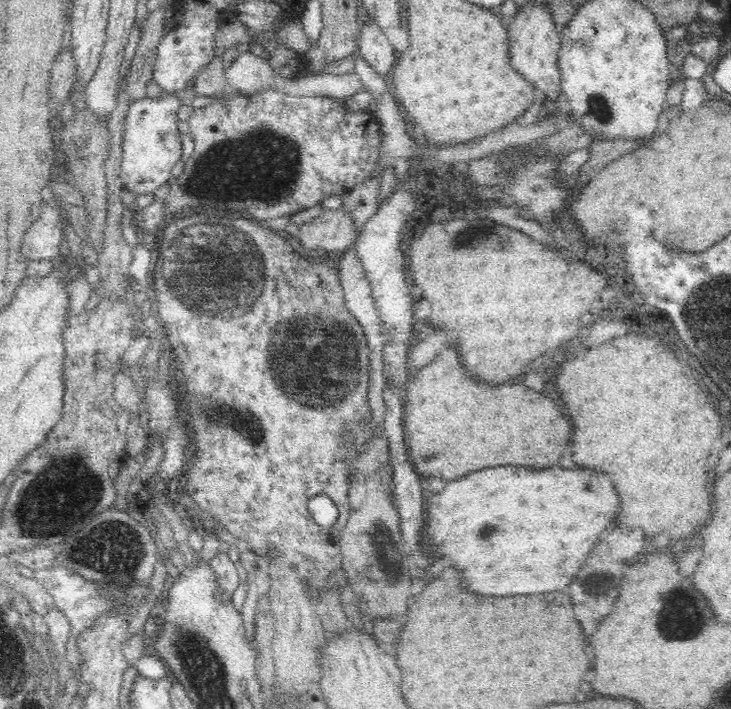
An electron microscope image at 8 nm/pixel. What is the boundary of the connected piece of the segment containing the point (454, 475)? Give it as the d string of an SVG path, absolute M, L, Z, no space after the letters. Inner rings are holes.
M446 346L428 366L417 370L414 380L410 378L404 384L408 392L403 394L406 396L404 444L418 476L457 480L468 472L506 464L534 470L556 466L572 432L570 422L562 416L558 406L544 394L530 392L524 384L502 384L498 386L498 394L474 394L476 390L484 390L484 386L466 378L458 356L456 350ZM476 412L484 416L476 416ZM434 450L442 456L428 456Z

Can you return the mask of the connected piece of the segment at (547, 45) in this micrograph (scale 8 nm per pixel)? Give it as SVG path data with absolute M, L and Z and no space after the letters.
M529 2L507 25L512 68L518 70L524 80L531 82L544 94L543 117L549 110L556 108L558 103L562 102L562 97L558 96L561 91L561 76L558 68L561 35L556 30L550 9L544 5L534 5L534 2Z

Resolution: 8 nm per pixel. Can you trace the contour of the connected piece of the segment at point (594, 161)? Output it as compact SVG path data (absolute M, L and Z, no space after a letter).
M620 138L604 141L594 140L587 146L587 149L589 150L590 157L577 170L578 176L582 178L582 182L585 179L589 179L599 169L608 166L608 164L619 156L630 152L626 139Z

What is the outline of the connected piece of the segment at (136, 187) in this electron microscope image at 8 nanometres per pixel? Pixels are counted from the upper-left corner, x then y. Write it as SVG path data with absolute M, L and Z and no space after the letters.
M174 94L144 97L129 104L123 132L123 156L120 180L123 186L136 194L150 194L162 184L169 183L179 170L182 160L182 139L178 131L180 99Z

